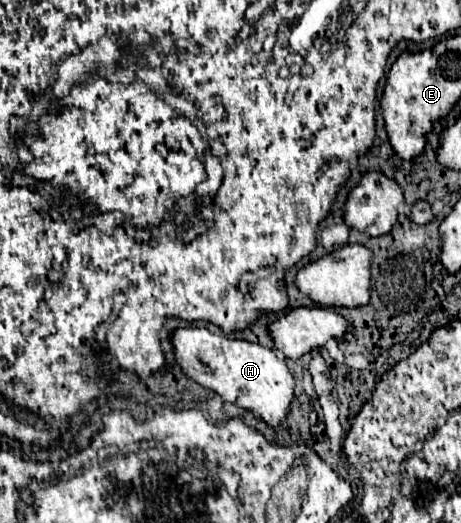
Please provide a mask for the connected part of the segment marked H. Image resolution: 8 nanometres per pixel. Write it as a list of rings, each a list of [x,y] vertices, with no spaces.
[[[177,328],[171,332],[175,362],[181,372],[207,390],[217,392],[225,402],[239,404],[277,428],[289,414],[295,380],[287,364],[271,350],[255,342],[237,340],[227,334],[213,334],[207,328]]]

